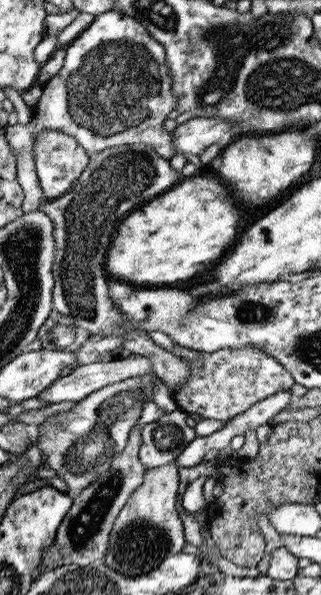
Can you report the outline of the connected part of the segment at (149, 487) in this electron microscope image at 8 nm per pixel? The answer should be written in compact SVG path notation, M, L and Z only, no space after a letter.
M175 460L145 471L143 482L127 499L113 523L108 551L103 558L105 565L117 569L123 575L141 575L183 550L188 542L185 541L183 521L177 511L179 482L179 465Z

